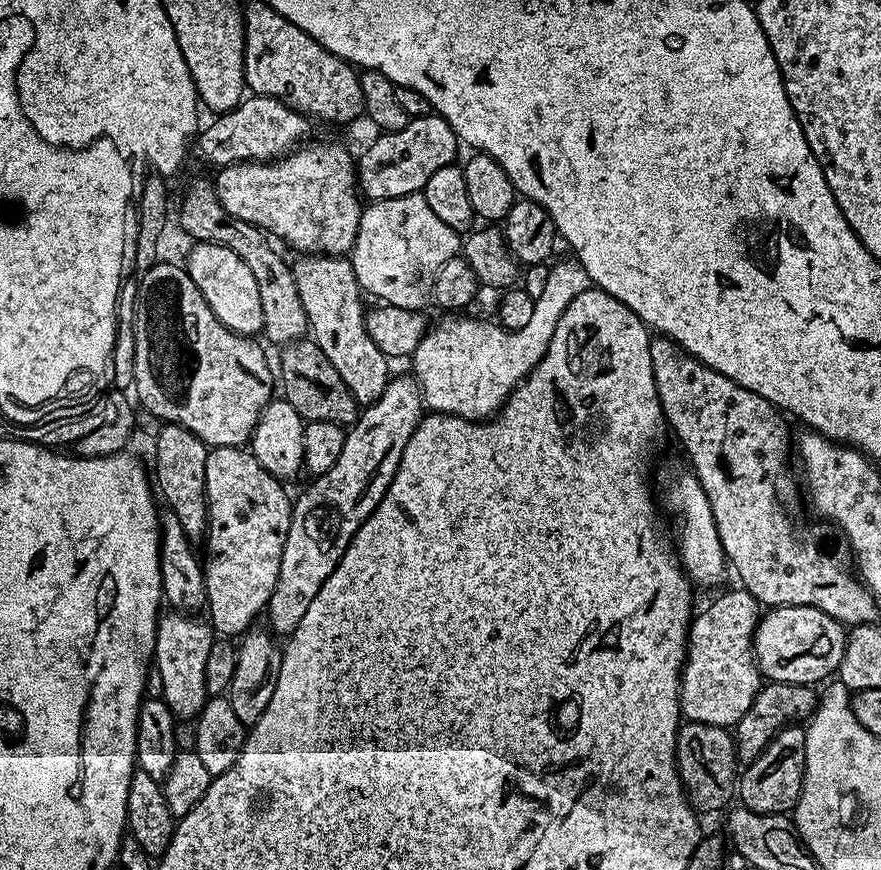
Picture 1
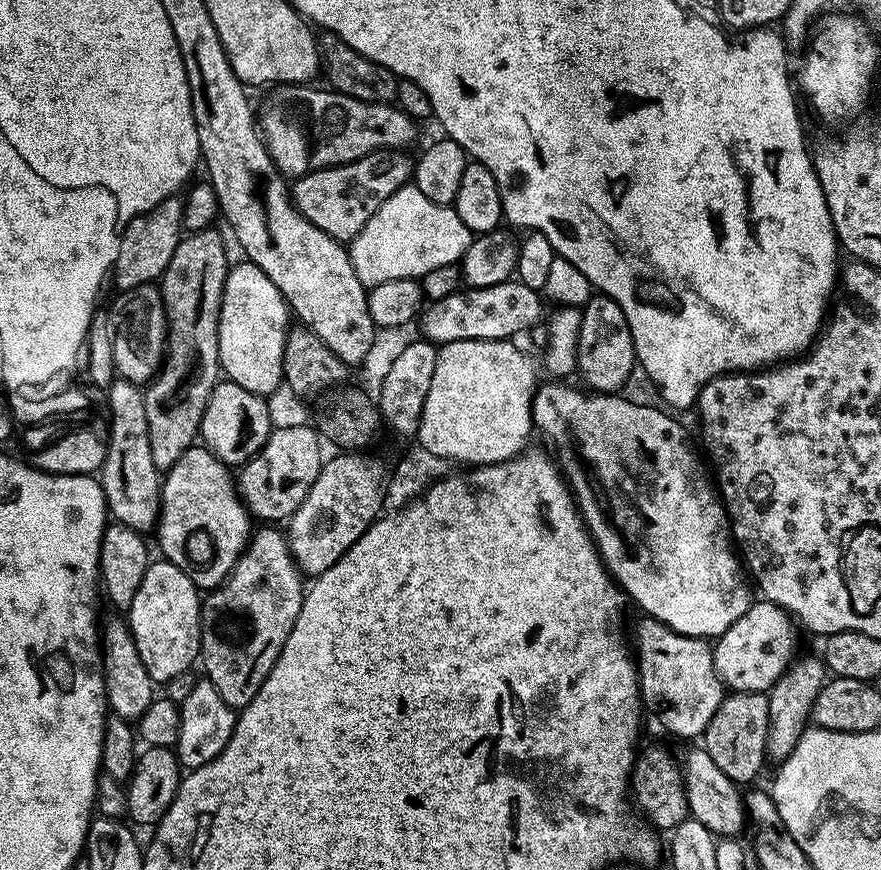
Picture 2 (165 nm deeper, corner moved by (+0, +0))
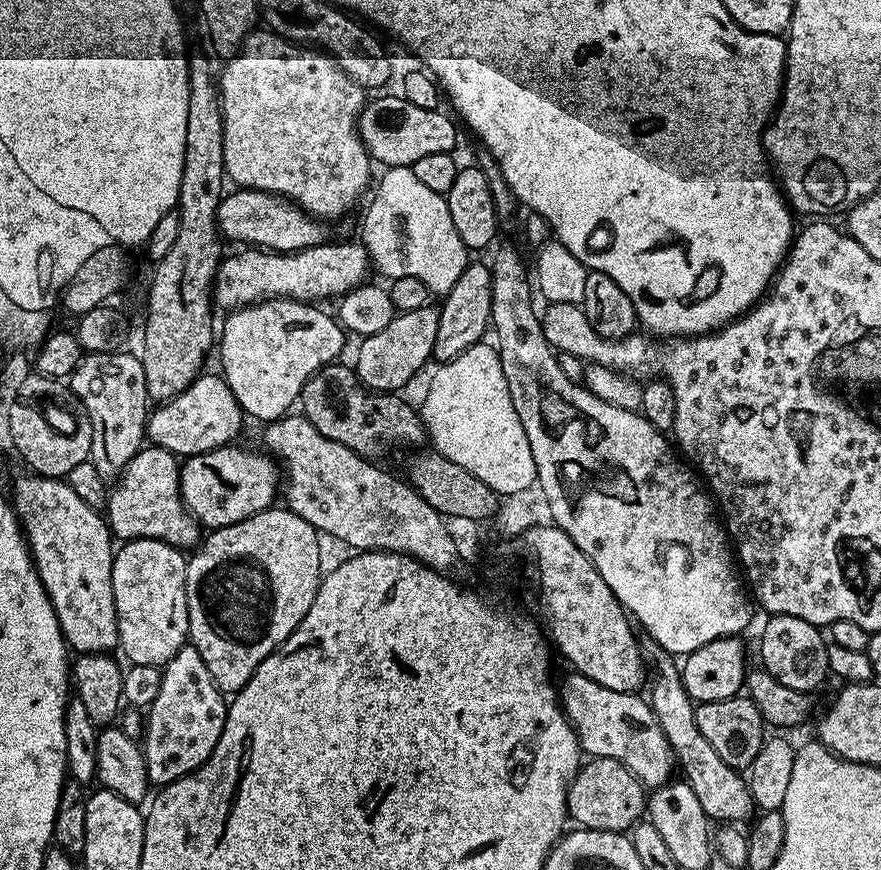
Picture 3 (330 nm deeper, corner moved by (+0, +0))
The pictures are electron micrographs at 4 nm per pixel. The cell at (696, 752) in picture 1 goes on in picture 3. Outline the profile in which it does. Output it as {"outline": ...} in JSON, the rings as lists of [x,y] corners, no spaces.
{"outline":[[[601,756],[589,759],[568,786],[568,814],[577,825],[603,832],[627,833],[646,812],[646,789],[622,762]]]}

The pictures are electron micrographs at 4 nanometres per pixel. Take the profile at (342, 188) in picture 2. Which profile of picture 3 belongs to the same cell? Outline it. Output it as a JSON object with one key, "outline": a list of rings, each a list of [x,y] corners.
{"outline":[[[237,187],[232,191],[229,191],[221,199],[216,215],[216,227],[220,229],[221,237],[225,241],[237,240],[240,243],[237,245],[255,246],[269,252],[301,252],[304,248],[313,248],[319,244],[329,243],[328,228],[324,225],[327,223],[323,219],[313,216],[305,208],[301,208],[295,200],[288,200],[284,196],[276,196],[272,192],[263,192],[253,188]]]}

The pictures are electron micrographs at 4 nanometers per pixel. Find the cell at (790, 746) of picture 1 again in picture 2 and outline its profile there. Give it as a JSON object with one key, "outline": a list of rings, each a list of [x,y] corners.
{"outline":[[[819,655],[793,659],[787,670],[774,682],[768,697],[768,751],[769,761],[782,762],[798,746],[804,729],[809,727],[812,707],[826,683],[826,665]]]}

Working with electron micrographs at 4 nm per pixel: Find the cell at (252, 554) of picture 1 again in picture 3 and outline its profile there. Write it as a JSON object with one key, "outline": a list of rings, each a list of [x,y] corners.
{"outline":[[[145,446],[124,468],[124,475],[111,485],[106,519],[117,541],[161,540],[181,550],[192,550],[202,539],[202,528],[180,496],[181,461],[165,448]]]}

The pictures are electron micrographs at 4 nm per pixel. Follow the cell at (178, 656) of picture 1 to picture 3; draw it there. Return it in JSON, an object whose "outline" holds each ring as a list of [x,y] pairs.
{"outline":[[[142,538],[121,543],[112,558],[112,585],[114,586],[114,606],[118,618],[120,635],[119,651],[124,651],[123,659],[129,665],[141,664],[160,668],[168,664],[178,650],[189,643],[188,603],[186,602],[186,570],[188,561],[181,549],[161,540]]]}

